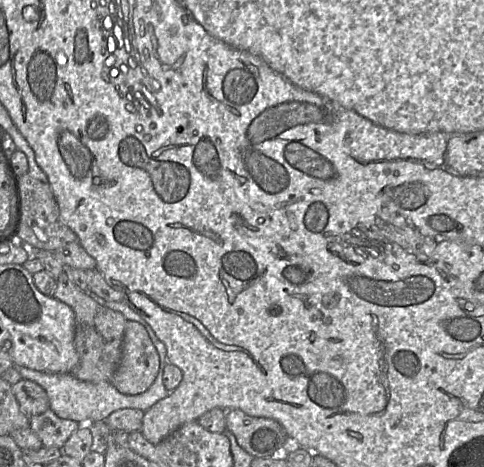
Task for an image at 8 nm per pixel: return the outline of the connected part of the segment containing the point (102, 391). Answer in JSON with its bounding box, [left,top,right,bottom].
[17,290,170,426]

